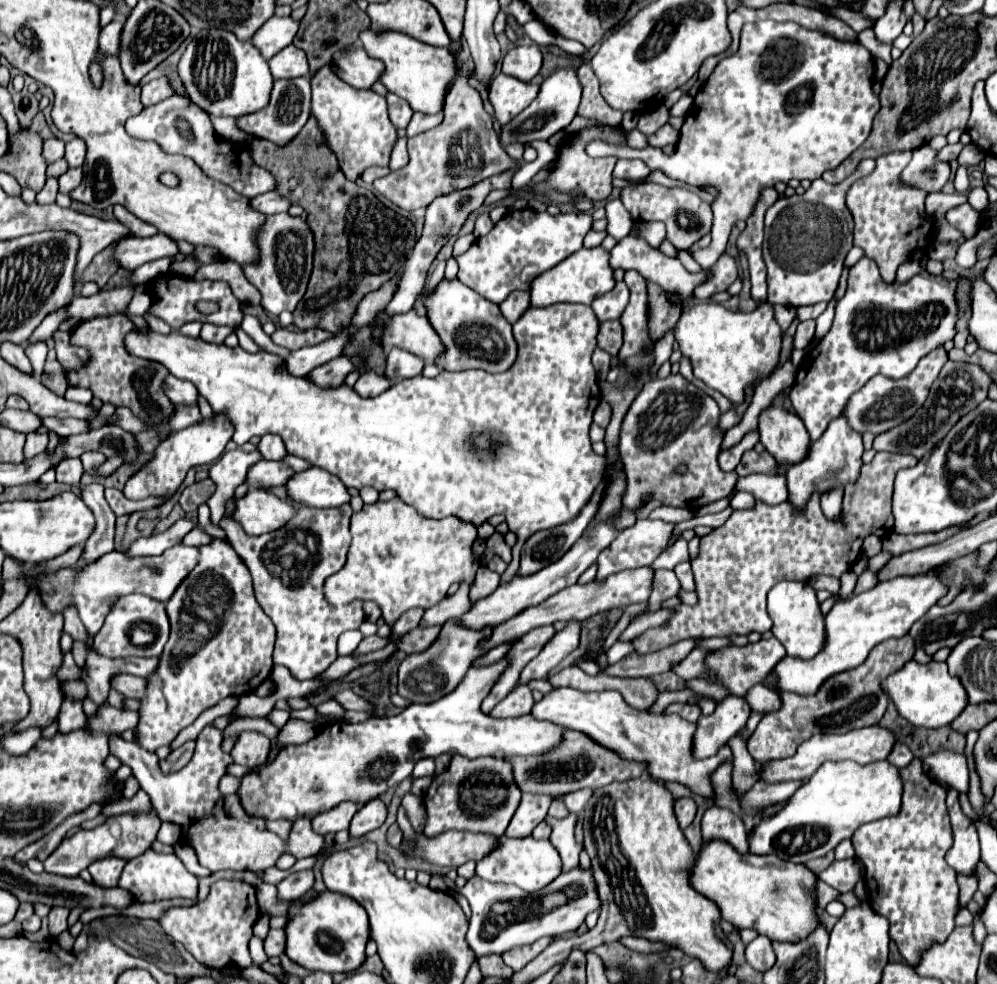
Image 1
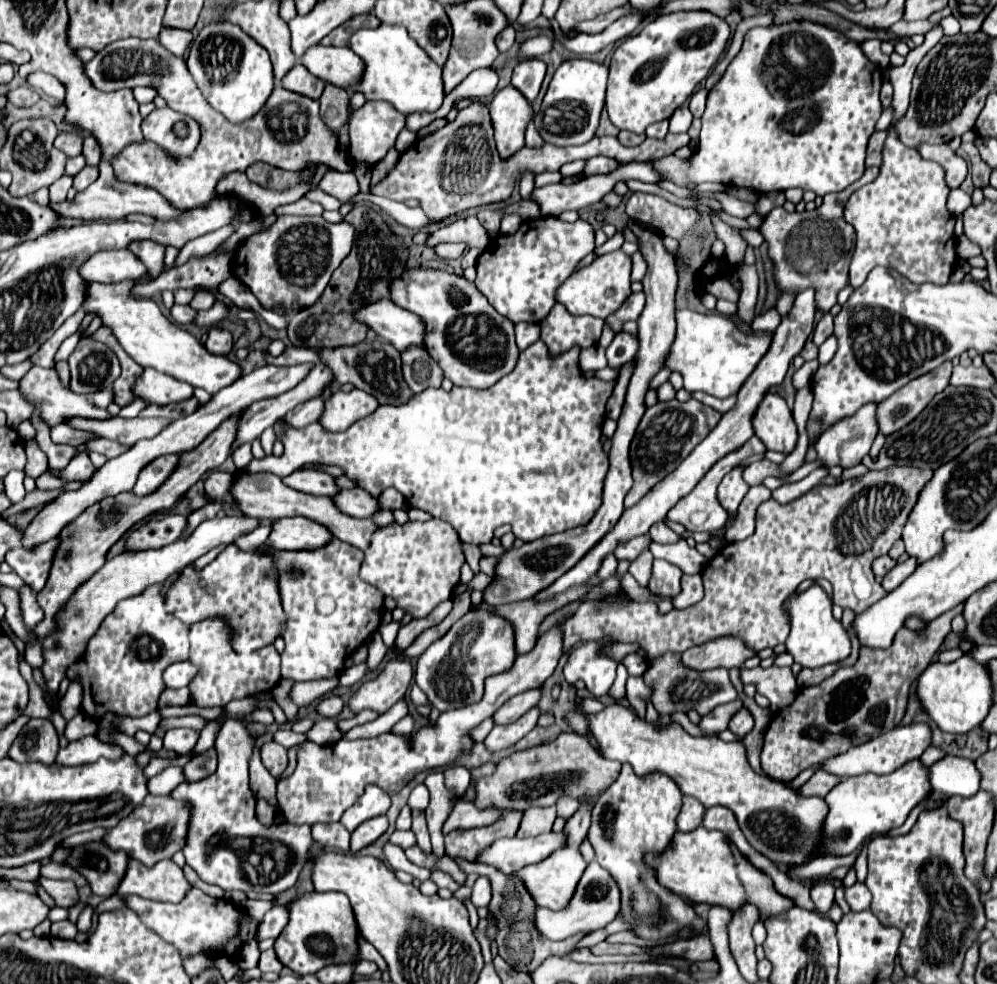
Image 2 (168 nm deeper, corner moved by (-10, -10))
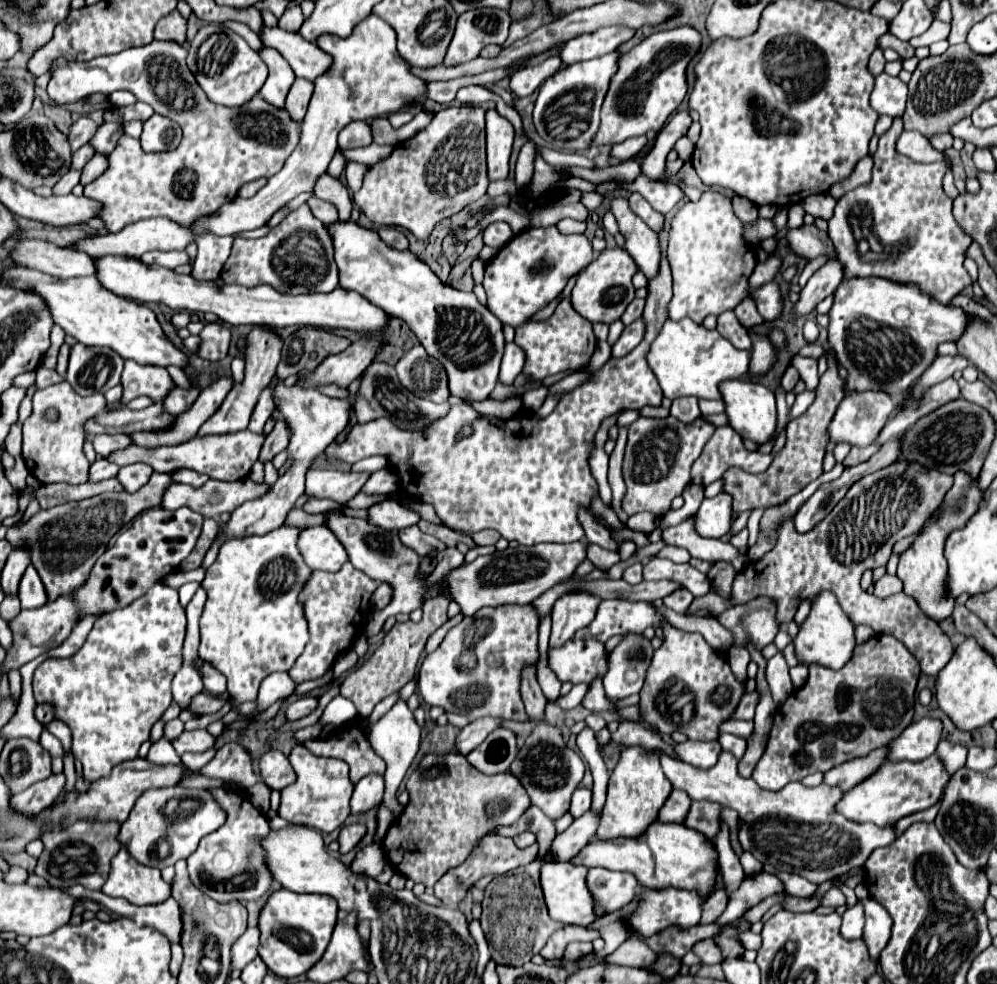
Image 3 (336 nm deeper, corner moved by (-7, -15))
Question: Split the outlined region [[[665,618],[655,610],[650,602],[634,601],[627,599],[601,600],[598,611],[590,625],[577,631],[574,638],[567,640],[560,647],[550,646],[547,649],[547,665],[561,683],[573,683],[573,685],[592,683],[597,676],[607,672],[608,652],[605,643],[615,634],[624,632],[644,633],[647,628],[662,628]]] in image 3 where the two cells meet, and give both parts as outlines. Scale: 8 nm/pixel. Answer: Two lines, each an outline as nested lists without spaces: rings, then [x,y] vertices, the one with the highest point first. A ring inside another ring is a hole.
[[[627,599],[601,600],[598,611],[590,625],[577,631],[574,638],[593,638],[601,643],[615,634],[624,632],[644,633],[647,628],[662,628],[665,618],[650,602]]]
[[[593,638],[567,640],[560,647],[550,646],[547,649],[547,665],[561,683],[573,683],[573,685],[592,683],[597,676],[602,676],[607,672],[608,652],[605,644]]]

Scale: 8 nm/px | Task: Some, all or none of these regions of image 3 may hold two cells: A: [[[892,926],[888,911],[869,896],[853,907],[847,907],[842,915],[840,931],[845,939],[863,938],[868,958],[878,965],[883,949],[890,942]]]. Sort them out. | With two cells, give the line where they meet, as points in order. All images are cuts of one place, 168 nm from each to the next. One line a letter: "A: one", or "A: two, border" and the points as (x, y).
A: two, border (859, 902), (862, 904), (865, 918), (862, 937)

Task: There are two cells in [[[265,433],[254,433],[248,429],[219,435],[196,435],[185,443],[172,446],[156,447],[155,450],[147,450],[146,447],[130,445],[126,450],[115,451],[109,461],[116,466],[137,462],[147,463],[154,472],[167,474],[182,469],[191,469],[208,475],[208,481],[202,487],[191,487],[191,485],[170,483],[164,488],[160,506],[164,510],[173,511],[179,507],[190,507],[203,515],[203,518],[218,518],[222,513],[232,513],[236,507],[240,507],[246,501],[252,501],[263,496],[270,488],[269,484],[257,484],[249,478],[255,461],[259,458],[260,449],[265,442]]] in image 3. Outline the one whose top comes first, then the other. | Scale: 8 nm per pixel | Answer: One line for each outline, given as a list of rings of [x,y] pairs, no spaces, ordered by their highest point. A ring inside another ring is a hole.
[[[248,429],[236,431],[235,433],[226,433],[219,435],[196,435],[192,439],[188,439],[185,443],[172,446],[156,447],[155,450],[147,450],[146,447],[139,445],[130,445],[126,450],[115,451],[109,461],[115,463],[116,466],[137,462],[147,463],[154,472],[167,474],[182,469],[191,469],[208,475],[208,478],[219,482],[238,482],[245,479],[249,475],[255,461],[259,458],[260,449],[265,442],[265,433],[254,433]]]
[[[246,477],[238,482],[219,482],[208,478],[202,487],[191,487],[191,485],[170,483],[167,488],[164,488],[162,499],[160,499],[160,506],[164,510],[173,511],[179,507],[190,507],[203,515],[203,518],[218,518],[222,513],[232,513],[236,507],[240,507],[246,501],[252,501],[263,496],[270,488],[269,484],[257,484],[252,479]]]

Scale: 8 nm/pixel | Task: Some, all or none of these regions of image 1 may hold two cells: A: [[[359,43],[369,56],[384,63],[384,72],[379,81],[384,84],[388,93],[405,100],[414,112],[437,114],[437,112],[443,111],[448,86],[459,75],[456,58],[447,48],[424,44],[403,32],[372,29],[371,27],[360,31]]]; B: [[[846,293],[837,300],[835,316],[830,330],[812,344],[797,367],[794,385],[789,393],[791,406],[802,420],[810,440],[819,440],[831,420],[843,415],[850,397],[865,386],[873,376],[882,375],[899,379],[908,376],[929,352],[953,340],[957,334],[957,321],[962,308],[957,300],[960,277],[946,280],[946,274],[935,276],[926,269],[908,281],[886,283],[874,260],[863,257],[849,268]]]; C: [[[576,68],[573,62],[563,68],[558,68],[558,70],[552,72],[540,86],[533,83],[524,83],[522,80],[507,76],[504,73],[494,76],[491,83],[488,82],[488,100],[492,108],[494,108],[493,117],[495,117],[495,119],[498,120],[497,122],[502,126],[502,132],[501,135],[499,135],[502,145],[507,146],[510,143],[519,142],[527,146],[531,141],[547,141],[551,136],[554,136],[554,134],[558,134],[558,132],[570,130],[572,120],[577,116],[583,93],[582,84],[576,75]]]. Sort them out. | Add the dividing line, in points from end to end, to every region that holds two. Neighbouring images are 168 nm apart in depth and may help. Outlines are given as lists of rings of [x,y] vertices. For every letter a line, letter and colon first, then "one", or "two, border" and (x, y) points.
A: one
B: one
C: two, border (539, 86), (537, 93), (530, 102), (502, 126)

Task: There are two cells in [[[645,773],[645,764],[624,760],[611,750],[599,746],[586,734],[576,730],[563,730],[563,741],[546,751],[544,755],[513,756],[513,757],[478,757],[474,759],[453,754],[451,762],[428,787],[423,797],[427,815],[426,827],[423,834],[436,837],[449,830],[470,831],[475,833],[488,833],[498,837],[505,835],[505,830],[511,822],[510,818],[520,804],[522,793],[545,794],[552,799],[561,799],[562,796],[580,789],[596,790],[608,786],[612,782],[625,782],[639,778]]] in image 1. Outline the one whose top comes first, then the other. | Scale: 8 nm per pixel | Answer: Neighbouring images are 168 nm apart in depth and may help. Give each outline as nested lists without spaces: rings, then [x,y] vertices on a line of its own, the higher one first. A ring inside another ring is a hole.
[[[563,730],[563,741],[544,755],[503,757],[511,764],[512,777],[522,793],[545,794],[552,799],[580,789],[596,790],[612,782],[625,782],[645,773],[645,764],[624,760],[611,750],[599,746],[586,734]]]
[[[453,754],[451,762],[428,787],[423,797],[427,815],[423,834],[436,837],[449,830],[505,835],[510,818],[520,804],[522,791],[512,777],[512,768],[503,757],[478,757],[474,759]]]

